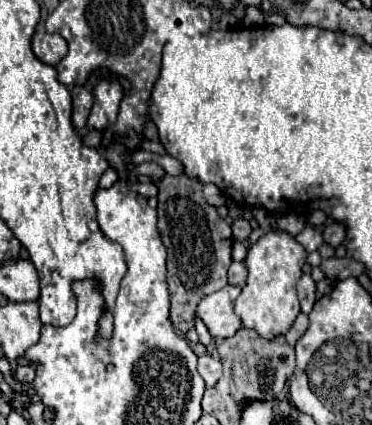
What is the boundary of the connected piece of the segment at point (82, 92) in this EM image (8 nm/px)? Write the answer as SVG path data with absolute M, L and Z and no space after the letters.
M73 86L71 96L73 96L73 126L77 130L83 130L87 126L89 110L93 106L93 94L83 86Z

